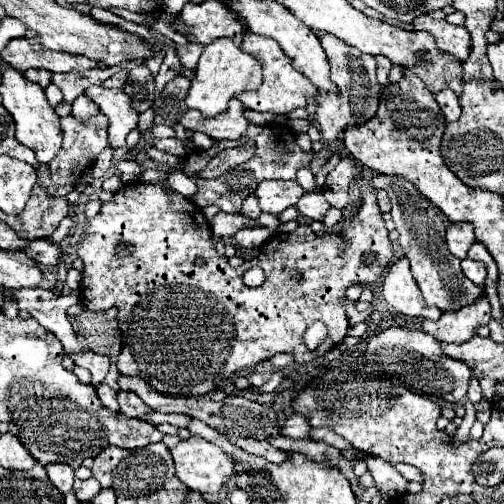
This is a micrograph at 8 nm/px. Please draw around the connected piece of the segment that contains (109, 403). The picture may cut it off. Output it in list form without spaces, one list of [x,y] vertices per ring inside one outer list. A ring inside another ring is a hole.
[[[101,384],[96,387],[97,395],[104,407],[112,412],[119,411],[119,404],[117,401],[117,391],[112,389],[107,384]]]

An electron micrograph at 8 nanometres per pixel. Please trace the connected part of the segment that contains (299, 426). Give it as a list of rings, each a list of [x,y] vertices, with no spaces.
[[[299,413],[287,417],[283,427],[281,427],[281,435],[291,437],[291,439],[307,439],[307,433],[309,433],[307,419],[303,415],[299,415]]]

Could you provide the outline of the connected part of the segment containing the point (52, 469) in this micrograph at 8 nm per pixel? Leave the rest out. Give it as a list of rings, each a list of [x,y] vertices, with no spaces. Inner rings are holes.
[[[47,465],[45,467],[49,473],[51,483],[61,491],[69,493],[73,487],[73,467],[71,465]]]

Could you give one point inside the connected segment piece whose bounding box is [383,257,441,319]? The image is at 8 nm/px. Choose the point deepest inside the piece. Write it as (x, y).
(399, 289)

